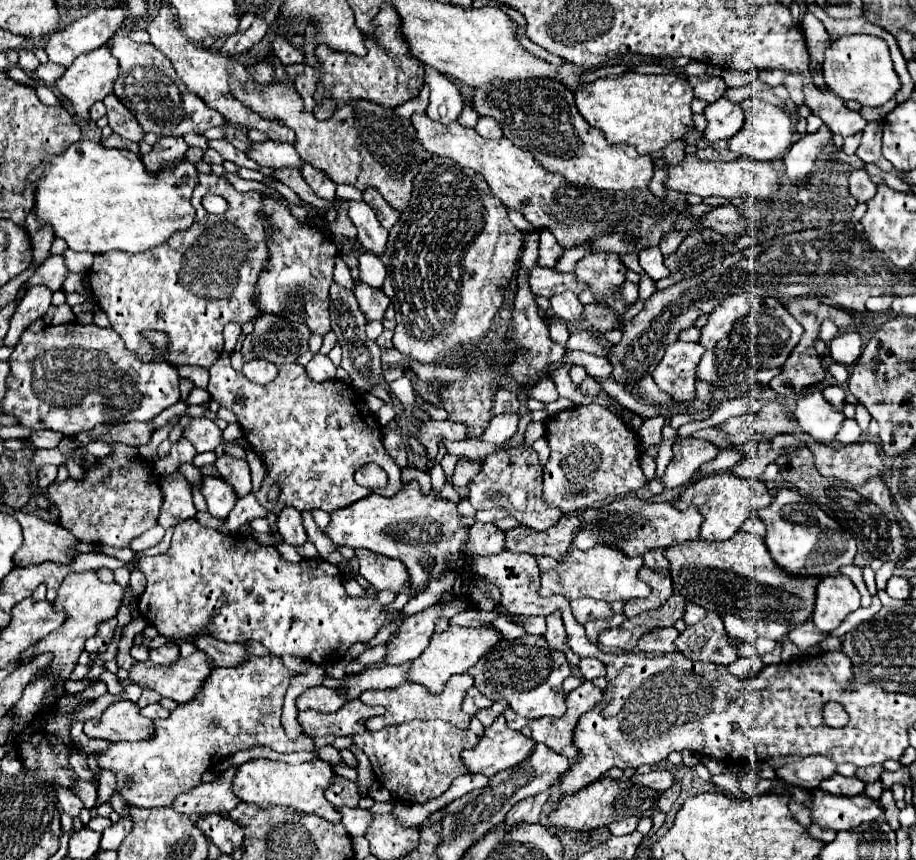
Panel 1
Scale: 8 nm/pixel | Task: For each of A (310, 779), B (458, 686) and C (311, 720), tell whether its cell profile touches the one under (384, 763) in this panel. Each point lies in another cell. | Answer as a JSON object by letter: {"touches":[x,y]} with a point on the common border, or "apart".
{"A":"apart","B":{"touches":[419,720]},"C":{"touches":[359,732]}}

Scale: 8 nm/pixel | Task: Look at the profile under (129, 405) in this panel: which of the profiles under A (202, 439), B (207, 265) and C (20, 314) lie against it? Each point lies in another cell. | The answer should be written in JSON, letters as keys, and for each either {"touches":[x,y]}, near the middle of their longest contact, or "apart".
{"A":"apart","B":{"touches":[150,343]},"C":{"touches":[19,337]}}

